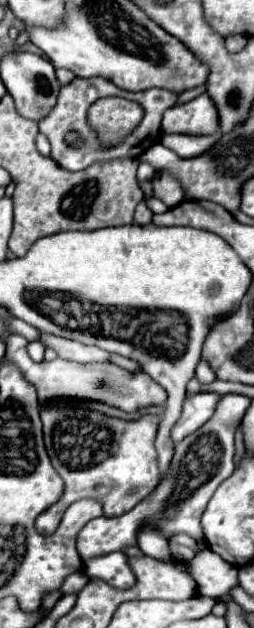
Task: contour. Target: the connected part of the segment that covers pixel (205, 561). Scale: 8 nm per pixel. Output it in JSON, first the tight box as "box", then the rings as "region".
{"box":[183,550,237,598],"region":[[[203,550],[195,554],[193,560],[183,564],[191,578],[197,582],[203,596],[219,598],[225,596],[233,586],[237,586],[237,568],[223,562],[211,550]]]}

